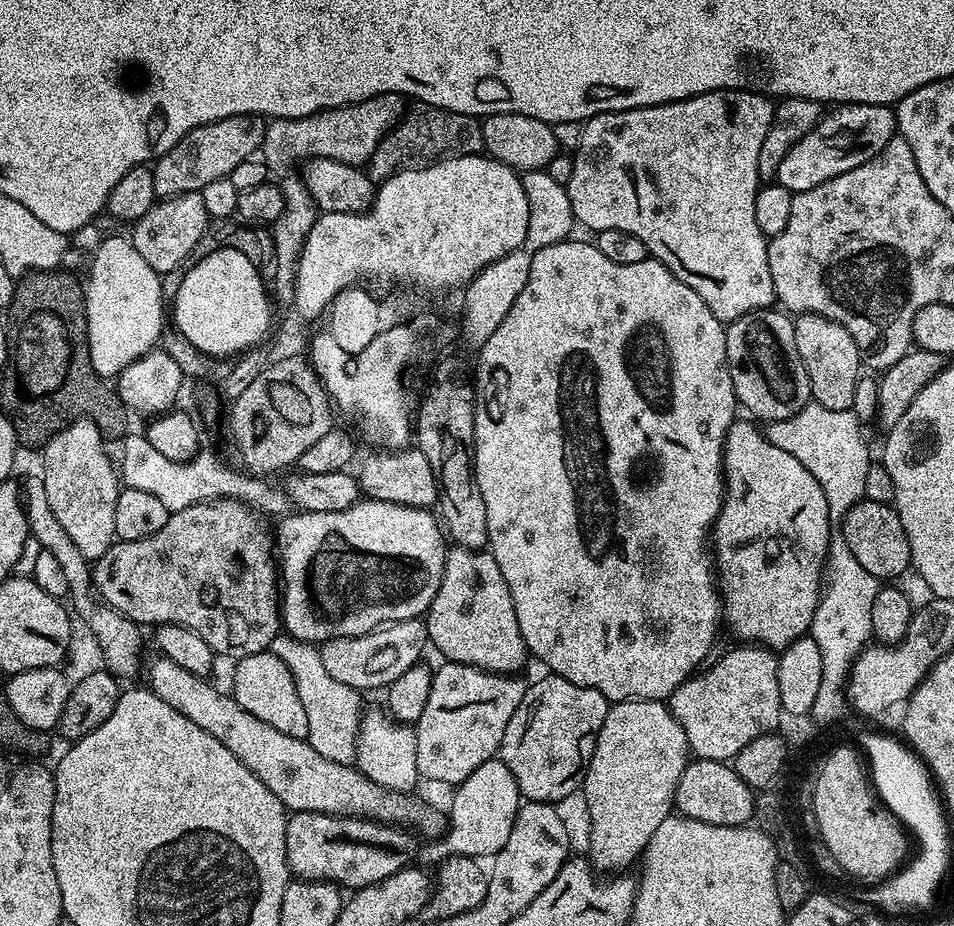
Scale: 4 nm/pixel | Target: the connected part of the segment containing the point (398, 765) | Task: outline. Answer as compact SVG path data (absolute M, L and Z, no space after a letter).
M370 707L360 717L360 731L356 740L355 767L386 790L411 793L422 777L418 770L418 742L416 730L412 726L401 726L393 721L383 707Z

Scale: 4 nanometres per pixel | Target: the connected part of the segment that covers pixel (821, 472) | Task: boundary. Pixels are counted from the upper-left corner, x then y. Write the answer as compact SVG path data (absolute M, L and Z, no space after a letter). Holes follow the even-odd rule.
M809 402L799 416L771 421L766 428L768 440L774 446L786 450L786 454L794 454L818 478L818 486L826 494L828 516L834 522L843 521L850 506L864 499L866 470L870 470L873 461L868 457L868 444L860 428L862 422L852 411L826 410L826 406L815 402ZM799 424L800 428L796 428Z

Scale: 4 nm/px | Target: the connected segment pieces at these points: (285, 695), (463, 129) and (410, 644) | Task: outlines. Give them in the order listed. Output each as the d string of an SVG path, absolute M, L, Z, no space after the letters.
M259 652L250 654L235 661L232 672L232 688L230 695L254 718L262 718L266 726L274 726L274 730L282 730L282 734L290 734L290 738L307 740L307 720L305 707L298 696L295 680L286 662L282 662L274 653Z
M417 103L416 109L404 114L378 142L366 163L368 177L374 182L389 180L401 168L411 168L414 162L431 162L445 155L440 144L452 144L448 156L475 156L484 152L481 121L474 116L441 110L429 104Z
M423 619L397 620L385 623L382 628L375 628L372 632L367 632L361 636L338 636L335 640L326 640L319 645L322 663L326 666L326 673L330 674L335 681L344 682L346 686L366 690L366 688L387 689L390 682L394 682L410 666L414 666L421 659L424 652L424 644L429 643L428 629Z

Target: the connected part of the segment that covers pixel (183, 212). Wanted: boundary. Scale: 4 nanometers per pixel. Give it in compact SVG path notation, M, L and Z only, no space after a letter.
M187 192L181 196L170 196L157 199L142 218L131 225L130 239L134 250L142 254L155 272L166 273L174 270L186 255L194 252L198 240L209 231L210 218L206 214L206 202L202 202L200 192Z

